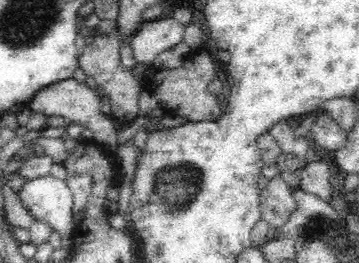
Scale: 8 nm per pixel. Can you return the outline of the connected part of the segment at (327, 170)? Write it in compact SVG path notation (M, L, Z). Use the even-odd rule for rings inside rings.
M325 160L307 164L307 168L303 170L303 176L301 176L301 182L299 182L299 190L319 196L327 202L333 202L333 196L335 196L335 190L331 186L333 170L335 168L331 168Z

